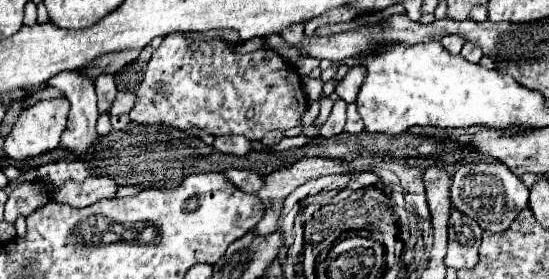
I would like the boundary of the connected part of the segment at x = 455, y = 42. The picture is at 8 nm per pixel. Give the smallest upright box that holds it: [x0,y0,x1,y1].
[440,35,464,55]

